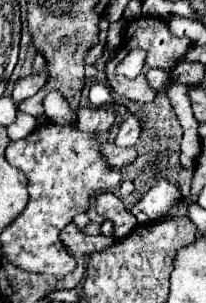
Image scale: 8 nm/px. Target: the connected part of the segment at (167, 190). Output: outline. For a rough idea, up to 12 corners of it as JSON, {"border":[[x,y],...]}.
{"border":[[157,181],[131,209],[159,219],[181,199],[179,187]]}

